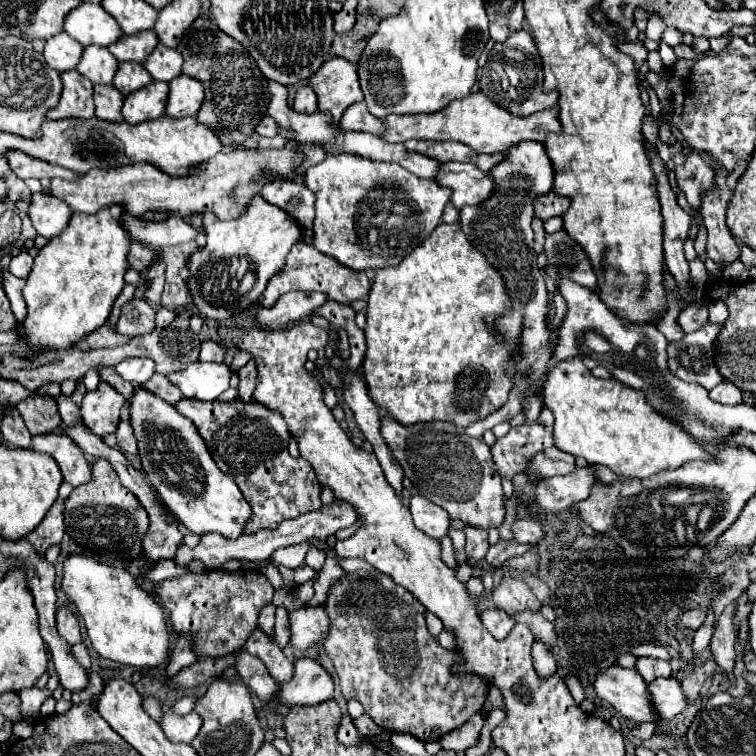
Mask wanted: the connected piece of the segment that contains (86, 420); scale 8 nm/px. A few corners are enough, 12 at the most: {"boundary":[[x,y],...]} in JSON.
{"boundary":[[107,382],[81,402],[83,424],[97,436],[117,430],[125,398]]}

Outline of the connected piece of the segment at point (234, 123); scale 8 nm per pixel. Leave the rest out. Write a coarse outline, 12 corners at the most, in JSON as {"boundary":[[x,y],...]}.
{"boundary":[[197,18],[177,50],[205,86],[197,114],[225,144],[249,140],[269,104],[237,40]]}

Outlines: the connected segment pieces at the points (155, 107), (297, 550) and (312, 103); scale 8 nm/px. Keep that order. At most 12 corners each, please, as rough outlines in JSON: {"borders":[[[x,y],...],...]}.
{"borders":[[[151,82],[125,98],[123,116],[141,124],[165,116],[169,84]],[[307,540],[277,550],[271,562],[299,568],[307,550],[315,546],[327,554],[325,540]],[[311,86],[297,90],[293,110],[317,112],[317,96]]]}

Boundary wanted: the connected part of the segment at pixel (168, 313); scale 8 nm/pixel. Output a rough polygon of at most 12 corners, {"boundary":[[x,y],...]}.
{"boundary":[[157,308],[157,328],[169,326],[177,312]]}

